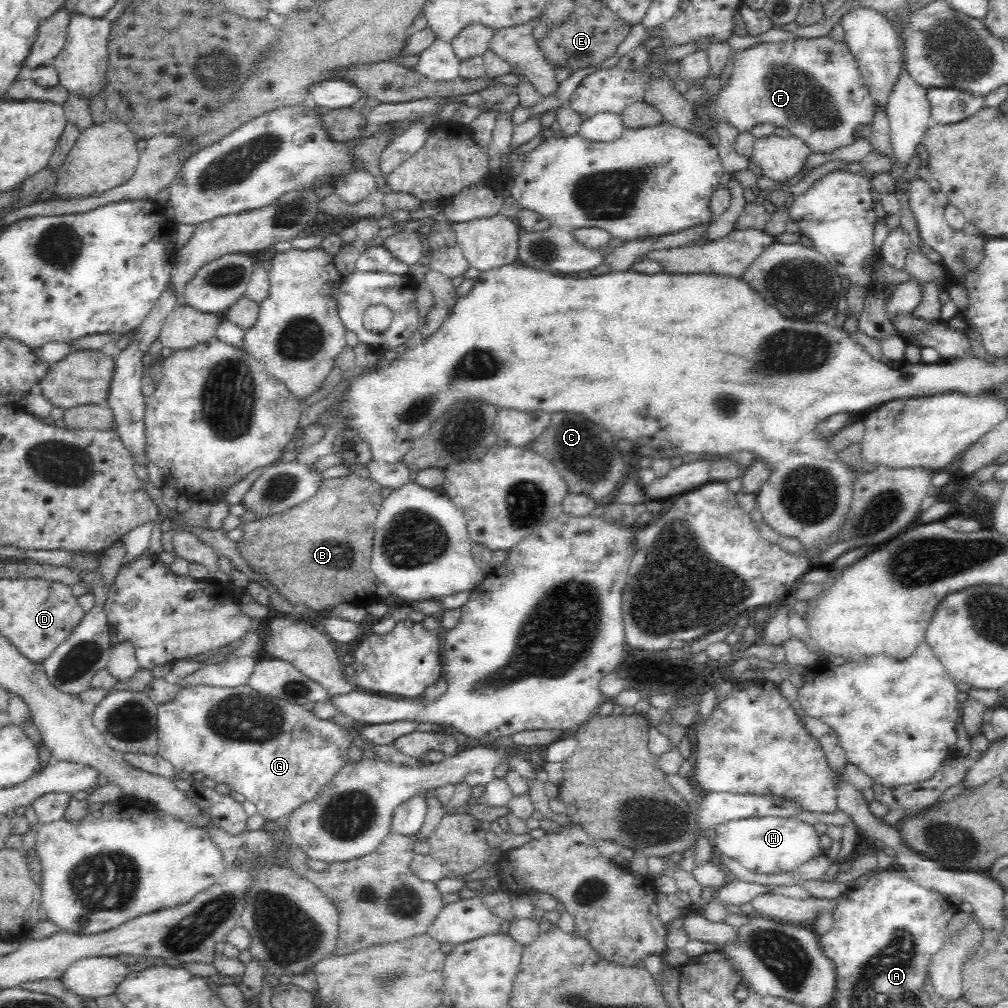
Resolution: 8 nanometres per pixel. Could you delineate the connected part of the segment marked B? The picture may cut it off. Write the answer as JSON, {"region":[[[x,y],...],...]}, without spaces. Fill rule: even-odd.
{"region":[[[350,473],[347,476],[341,478],[330,478],[329,480],[323,480],[318,490],[310,496],[310,498],[304,500],[300,504],[286,509],[284,512],[274,513],[273,515],[266,515],[255,519],[251,522],[247,522],[241,526],[242,536],[239,540],[236,540],[236,545],[240,556],[246,561],[252,572],[260,575],[262,579],[275,589],[281,596],[284,597],[292,606],[298,604],[304,605],[306,608],[318,613],[326,612],[326,610],[332,610],[336,606],[342,603],[350,603],[354,606],[366,607],[369,604],[375,602],[382,602],[386,600],[386,596],[392,595],[387,586],[378,580],[378,577],[374,576],[370,572],[370,548],[372,548],[372,536],[374,536],[374,523],[377,519],[377,514],[382,504],[382,501],[393,490],[388,487],[377,484],[372,479],[363,480],[357,477],[354,473]]]}

